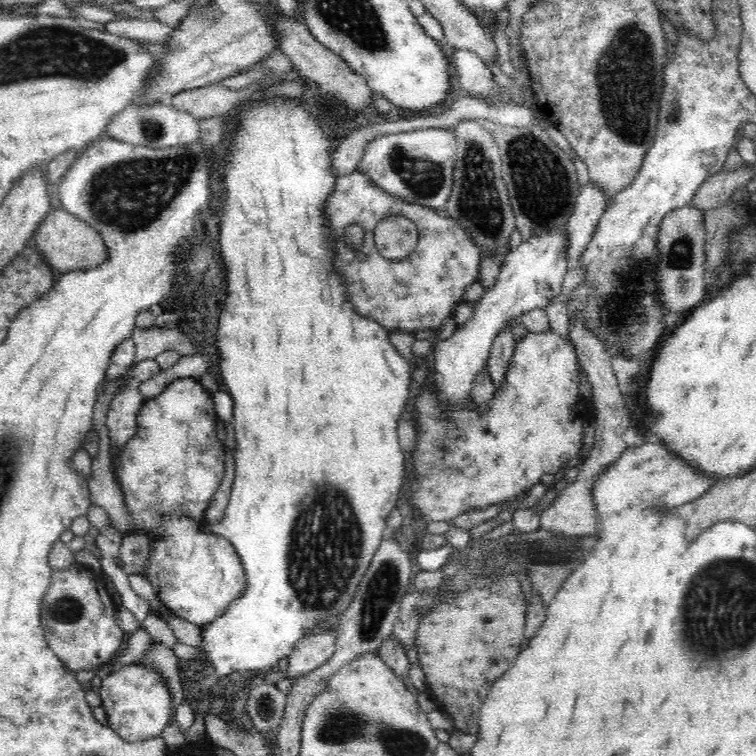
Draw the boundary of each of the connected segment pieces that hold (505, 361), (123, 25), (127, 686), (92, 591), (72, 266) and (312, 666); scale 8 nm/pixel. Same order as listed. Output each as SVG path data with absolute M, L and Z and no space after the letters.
M506 327L492 345L486 370L496 390L501 389L505 383L508 367L514 356L516 341L510 327Z
M114 18L103 24L106 31L118 36L133 38L148 44L166 43L173 28L166 23L154 20Z
M133 663L104 678L99 694L110 728L118 733L122 740L135 743L160 737L166 726L171 724L177 709L173 705L170 691L167 680L158 672Z
M71 568L66 570L53 569L51 582L41 602L41 625L44 627L49 648L57 655L68 671L76 674L79 671L96 670L118 656L119 648L124 640L124 631L116 623L118 606L107 591L104 573Z
M62 208L50 211L33 233L30 244L39 250L43 260L50 268L60 273L93 269L107 260L107 246L104 245L101 235L87 223L80 221L76 215L66 212Z
M316 627L313 633L308 635L305 639L302 639L302 642L300 642L294 649L294 652L292 652L292 656L290 656L289 660L290 668L288 668L288 673L290 673L292 677L303 676L326 664L335 654L336 639L337 633L334 633L334 631Z

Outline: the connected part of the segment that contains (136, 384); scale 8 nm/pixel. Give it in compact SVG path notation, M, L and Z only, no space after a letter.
M144 358L138 362L132 361L127 372L118 378L121 384L116 389L107 412L112 452L124 448L124 444L136 436L136 414L144 402L140 384L156 376L160 370L160 365L154 358Z

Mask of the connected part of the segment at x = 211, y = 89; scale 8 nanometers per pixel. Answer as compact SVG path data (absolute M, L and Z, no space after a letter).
M220 84L200 86L199 89L183 90L176 94L172 104L176 110L189 112L194 118L210 118L230 113L235 108L237 90Z

